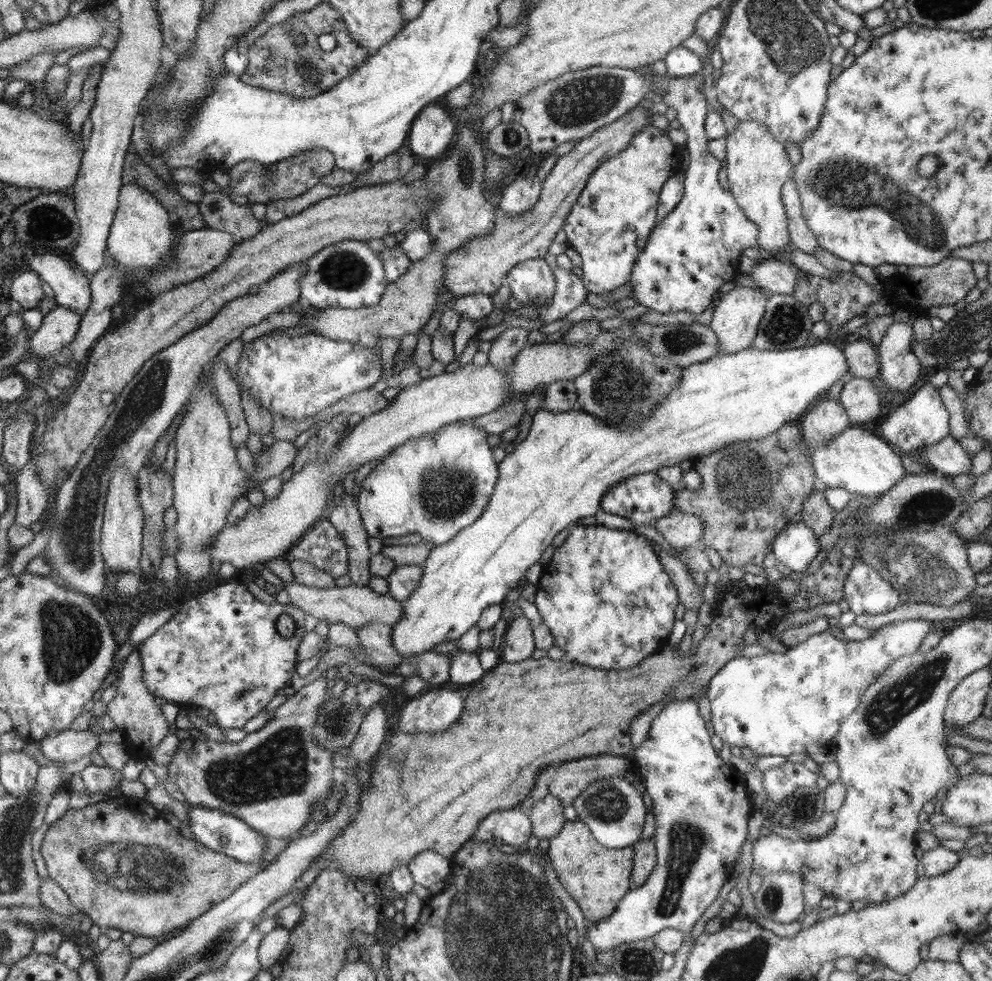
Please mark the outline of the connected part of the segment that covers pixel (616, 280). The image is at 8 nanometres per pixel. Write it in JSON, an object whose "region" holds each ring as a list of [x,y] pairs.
{"region":[[[650,124],[636,133],[618,156],[612,156],[610,160],[600,164],[590,175],[561,228],[567,234],[568,246],[574,248],[582,258],[581,279],[590,293],[609,293],[630,280],[634,263],[657,223],[657,204],[661,188],[666,180],[677,174],[679,163],[676,156],[679,154],[681,149],[670,141],[668,135]]]}

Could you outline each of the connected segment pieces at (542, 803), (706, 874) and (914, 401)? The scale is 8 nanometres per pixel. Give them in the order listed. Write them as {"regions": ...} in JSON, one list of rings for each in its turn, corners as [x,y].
{"regions":[[[[550,793],[540,797],[527,811],[532,825],[533,842],[552,839],[564,827],[564,806]]],[[[683,698],[682,700],[672,700],[668,703],[656,716],[656,718],[651,722],[650,729],[648,732],[648,737],[640,747],[633,749],[635,754],[634,768],[639,772],[646,785],[646,792],[648,796],[652,798],[652,811],[655,816],[655,826],[656,834],[654,834],[654,845],[656,845],[656,866],[654,866],[654,871],[645,884],[640,887],[632,887],[623,898],[618,902],[618,908],[612,916],[608,916],[606,920],[596,921],[595,923],[588,923],[587,935],[588,940],[592,942],[595,952],[606,952],[615,946],[623,945],[628,942],[635,942],[637,940],[644,940],[646,938],[652,938],[655,934],[658,934],[661,930],[665,928],[675,928],[676,930],[681,930],[683,933],[691,932],[694,928],[694,924],[698,921],[704,914],[706,909],[717,899],[718,890],[722,886],[722,882],[725,882],[737,872],[736,864],[740,861],[740,852],[744,843],[746,843],[746,838],[749,837],[748,831],[748,819],[752,812],[755,810],[752,804],[752,799],[750,798],[750,791],[746,788],[745,777],[740,774],[736,769],[728,767],[725,765],[724,761],[716,754],[716,750],[712,747],[710,743],[710,738],[712,737],[712,731],[710,725],[708,725],[700,711],[698,711],[698,703],[701,701],[696,701],[693,698]]],[[[932,383],[924,384],[910,400],[906,400],[882,421],[880,436],[899,454],[913,456],[913,452],[917,452],[919,448],[949,437],[949,413],[942,403],[939,388]]]]}

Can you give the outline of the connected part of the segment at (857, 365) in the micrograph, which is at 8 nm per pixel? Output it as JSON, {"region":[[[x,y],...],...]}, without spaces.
{"region":[[[866,337],[850,342],[844,348],[844,357],[852,377],[875,379],[879,376],[880,366],[877,347]]]}

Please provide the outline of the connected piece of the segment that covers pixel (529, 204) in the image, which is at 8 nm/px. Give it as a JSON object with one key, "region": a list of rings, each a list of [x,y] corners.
{"region":[[[519,174],[515,180],[504,186],[504,190],[502,189],[499,207],[510,216],[524,214],[537,204],[541,183],[536,175],[528,178]]]}

